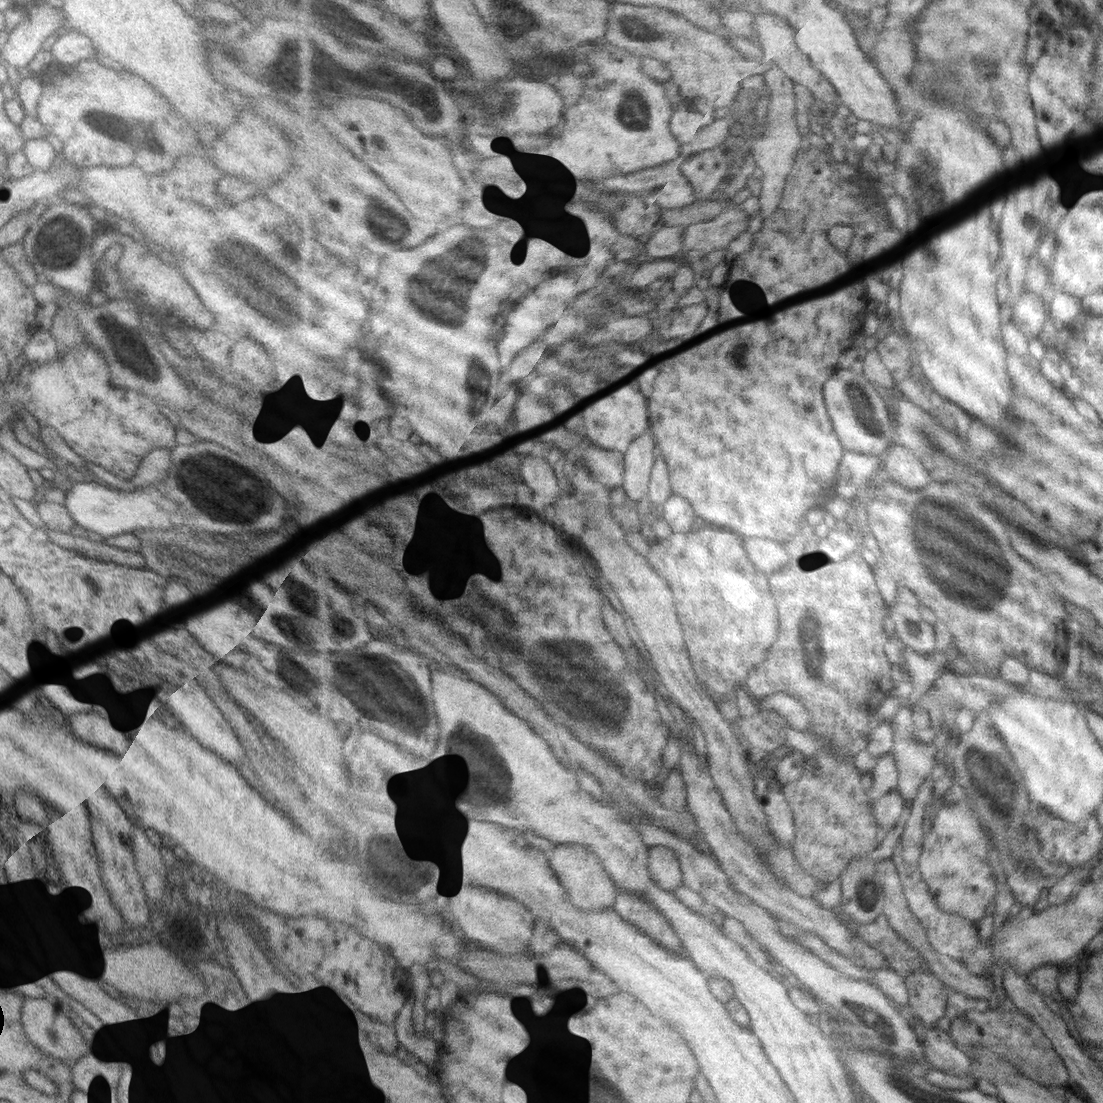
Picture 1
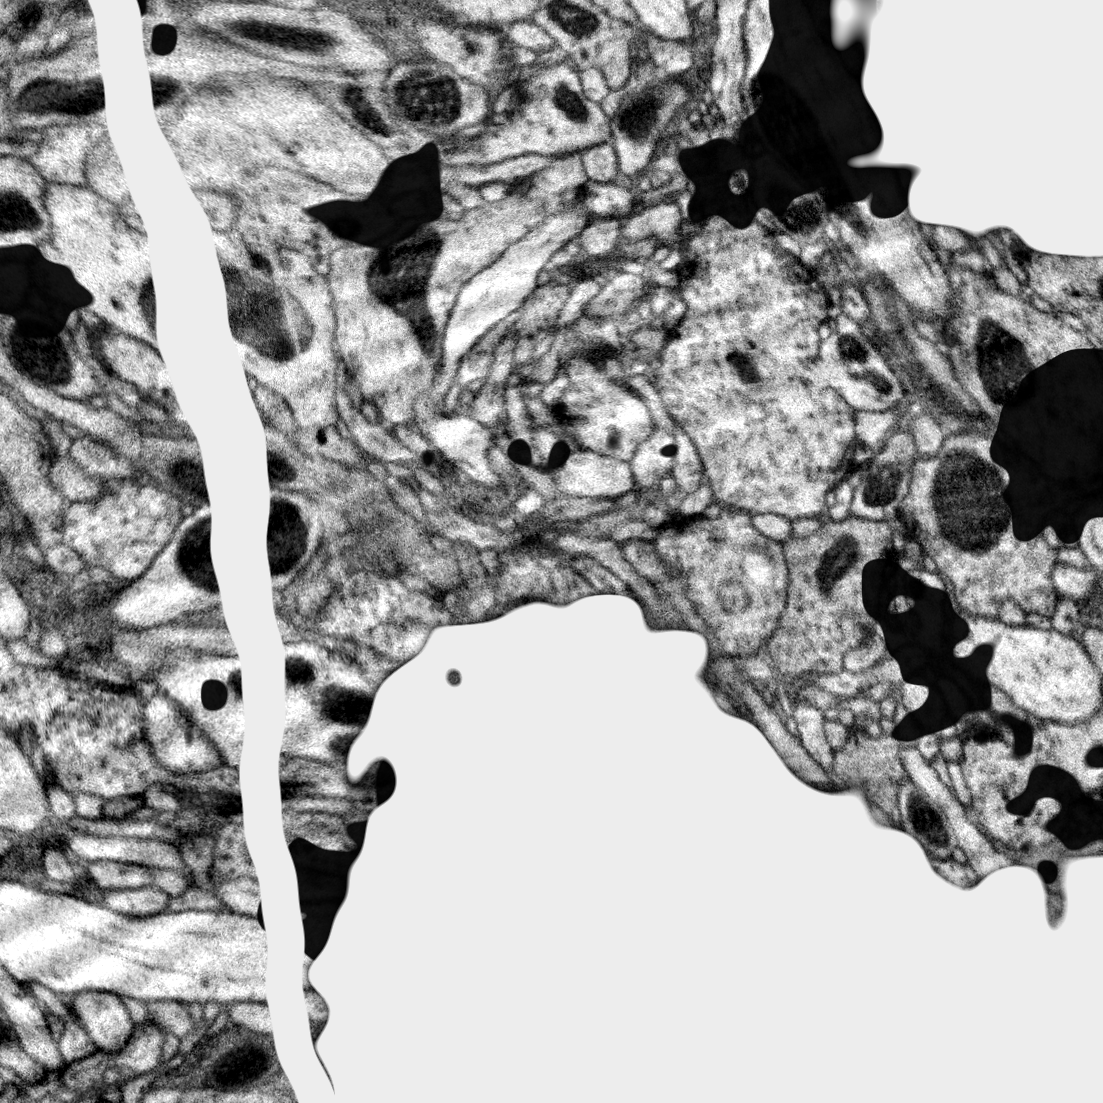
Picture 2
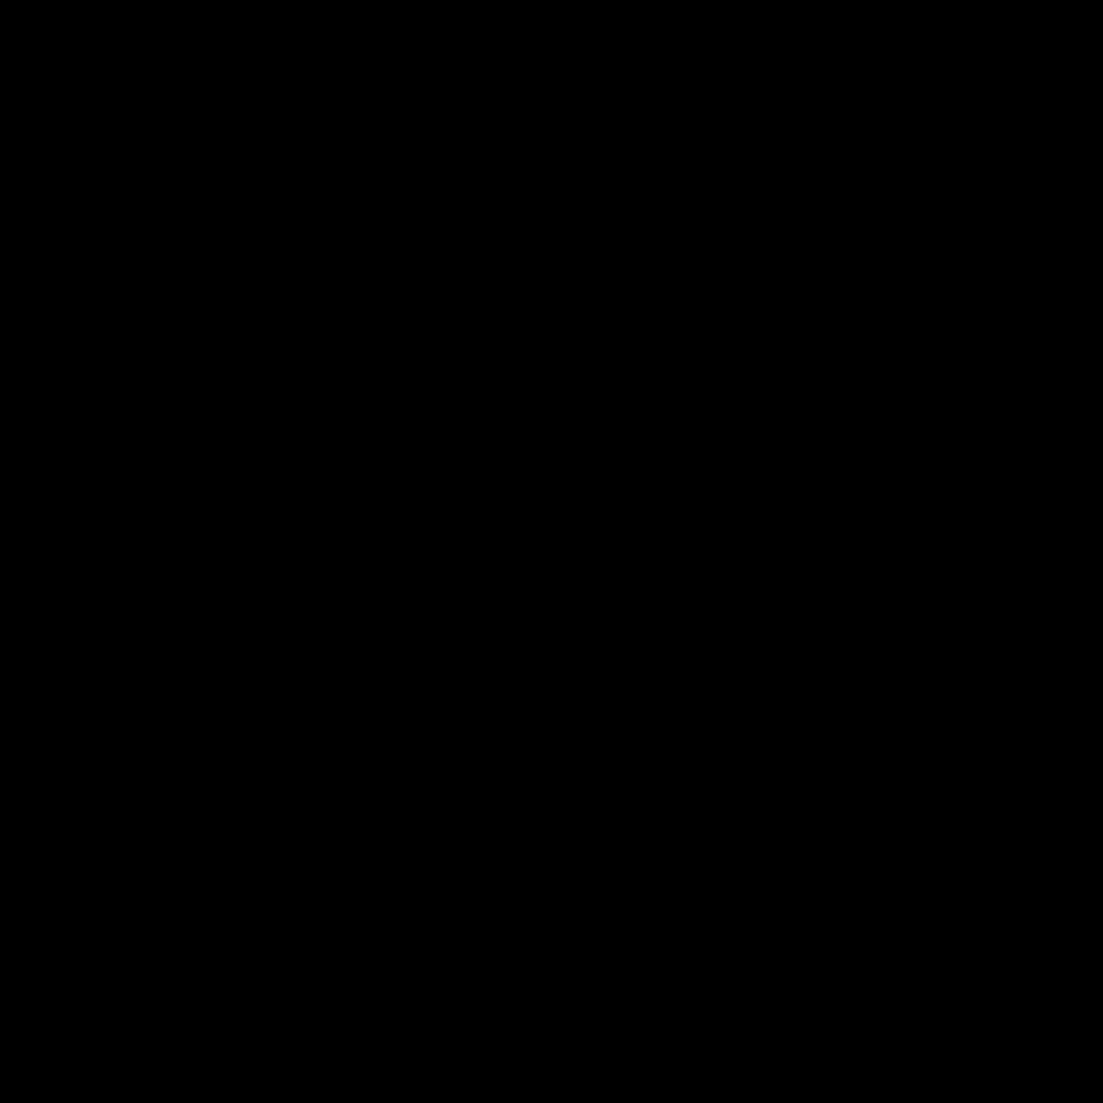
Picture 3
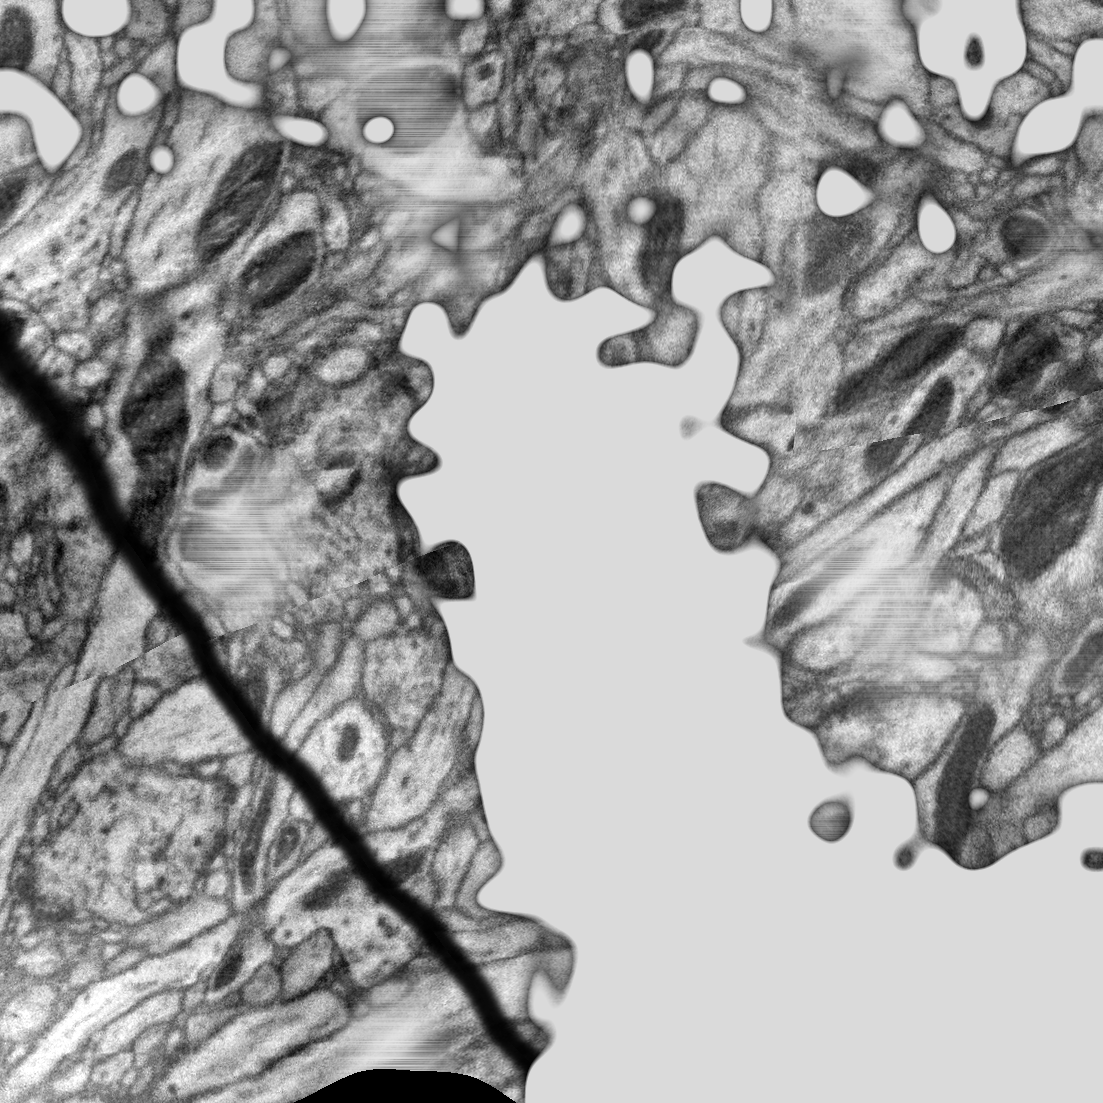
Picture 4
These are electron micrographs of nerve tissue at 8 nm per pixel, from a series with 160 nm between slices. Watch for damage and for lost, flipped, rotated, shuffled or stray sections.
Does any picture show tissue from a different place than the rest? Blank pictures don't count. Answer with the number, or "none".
none

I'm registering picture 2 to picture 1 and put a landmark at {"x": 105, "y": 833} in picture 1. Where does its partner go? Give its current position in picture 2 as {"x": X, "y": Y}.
{"x": 145, "y": 1025}

